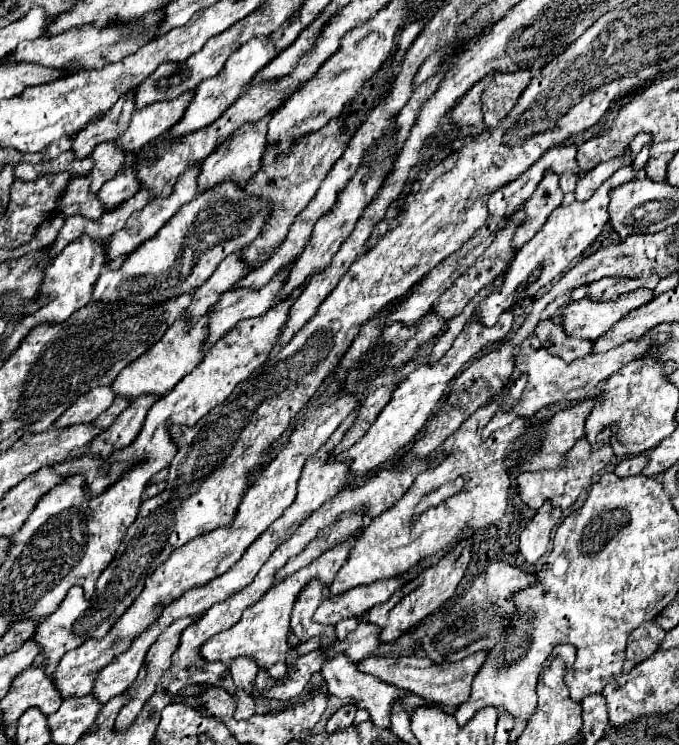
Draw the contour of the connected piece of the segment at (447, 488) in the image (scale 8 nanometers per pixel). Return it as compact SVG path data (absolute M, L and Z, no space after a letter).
M455 479L451 485L447 483L447 485L441 485L439 489L435 489L435 491L431 491L431 493L427 493L419 503L417 503L417 507L415 507L415 511L417 511L417 515L421 515L427 507L433 507L433 505L439 505L439 503L443 503L447 497L451 497L451 495L455 495L457 491L461 491L463 489L463 485L465 485L465 479Z

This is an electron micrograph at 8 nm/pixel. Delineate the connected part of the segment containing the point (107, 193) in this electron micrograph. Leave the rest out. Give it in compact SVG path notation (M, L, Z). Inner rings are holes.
M129 169L129 171L123 171L121 175L117 173L109 183L105 183L105 187L101 187L97 191L97 199L101 201L105 211L109 211L109 209L125 203L125 199L131 199L137 191L139 191L137 175L135 175L135 171Z

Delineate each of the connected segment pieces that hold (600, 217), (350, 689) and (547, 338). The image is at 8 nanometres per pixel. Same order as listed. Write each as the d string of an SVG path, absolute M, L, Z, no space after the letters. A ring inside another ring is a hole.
M633 165L621 167L621 169L617 169L617 171L611 175L611 179L605 181L605 183L591 195L591 199L587 199L585 203L573 201L571 205L561 205L561 207L557 207L557 211L553 211L553 213L549 215L549 219L545 221L545 227L541 227L541 231L537 231L537 235L533 235L533 239L529 239L529 243L525 243L525 245L519 249L519 253L515 255L513 263L511 263L509 269L507 269L507 277L505 277L503 287L497 289L497 291L495 291L493 295L489 295L487 299L483 299L483 301L477 305L477 311L473 313L473 317L479 319L481 323L485 323L487 327L495 325L497 319L499 319L499 315L515 303L515 297L517 297L515 291L517 291L517 287L519 287L521 283L525 283L527 277L529 277L529 273L531 273L533 269L537 269L537 267L541 267L541 275L539 275L537 281L531 283L531 285L527 287L527 291L523 293L523 295L527 295L527 297L533 297L543 285L551 283L555 277L559 277L561 273L565 273L565 271L569 269L569 265L573 263L573 259L579 257L579 255L585 251L585 247L591 245L591 241L603 231L605 223L609 221L609 211L607 211L609 193L611 193L613 189L617 189L619 185L623 185L623 183L627 183L627 181L631 181L631 179L641 179L641 177L645 177L645 165L643 165L641 169L635 169Z
M335 653L333 657L325 659L323 665L321 665L321 673L325 677L325 683L327 683L327 689L331 695L337 695L341 699L347 699L351 703L355 703L357 707L361 709L367 709L369 715L371 715L371 721L377 725L377 727L389 727L389 711L391 711L391 703L395 699L401 699L401 703L405 705L405 709L411 713L415 707L419 705L425 705L427 701L413 695L413 693L407 693L403 689L397 689L389 683L383 683L379 679L373 679L373 675L365 675L357 669L357 665L345 655L345 653Z
M551 319L541 321L535 329L535 335L539 337L541 345L551 353L561 357L563 361L575 361L579 357L585 357L593 349L593 341L589 339L573 339L571 335L565 335L563 327L553 323Z

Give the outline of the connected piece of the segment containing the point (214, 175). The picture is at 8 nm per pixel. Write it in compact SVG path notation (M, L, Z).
M271 115L259 119L257 123L247 123L243 125L235 135L231 135L221 147L217 147L201 165L201 171L199 171L199 191L207 191L207 189L213 189L221 183L227 183L227 181L233 181L237 185L241 185L243 181L247 181L257 169L259 169L259 161L261 157L265 155L267 151L267 123L269 123Z

